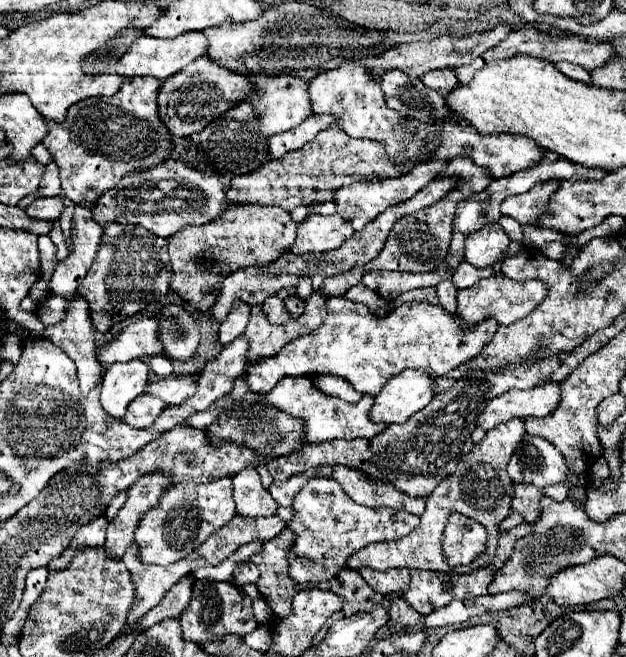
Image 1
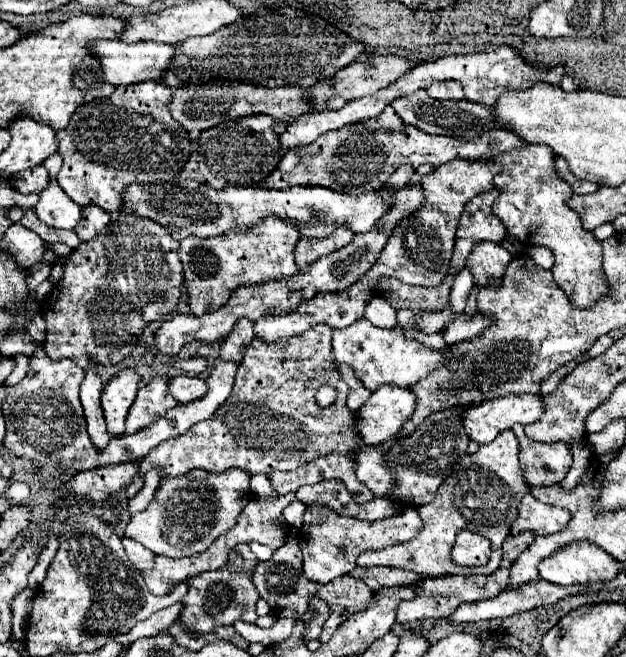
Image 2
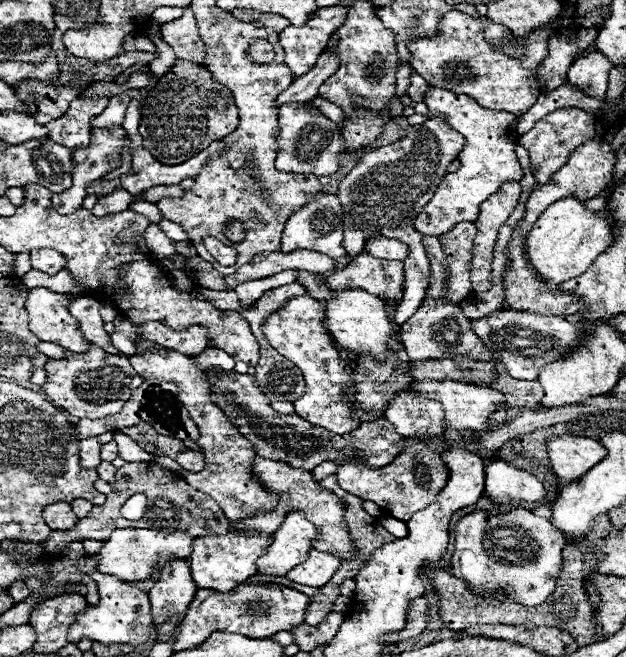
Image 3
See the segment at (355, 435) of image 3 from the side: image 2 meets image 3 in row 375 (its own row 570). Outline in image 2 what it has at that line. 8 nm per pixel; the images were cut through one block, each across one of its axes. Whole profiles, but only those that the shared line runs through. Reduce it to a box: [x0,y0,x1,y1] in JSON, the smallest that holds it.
[180,544,260,634]

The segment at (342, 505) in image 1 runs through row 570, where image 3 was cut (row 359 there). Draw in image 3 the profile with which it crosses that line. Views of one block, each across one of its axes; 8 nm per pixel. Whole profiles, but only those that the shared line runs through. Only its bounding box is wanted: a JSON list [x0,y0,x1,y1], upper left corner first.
[262,294,360,434]

